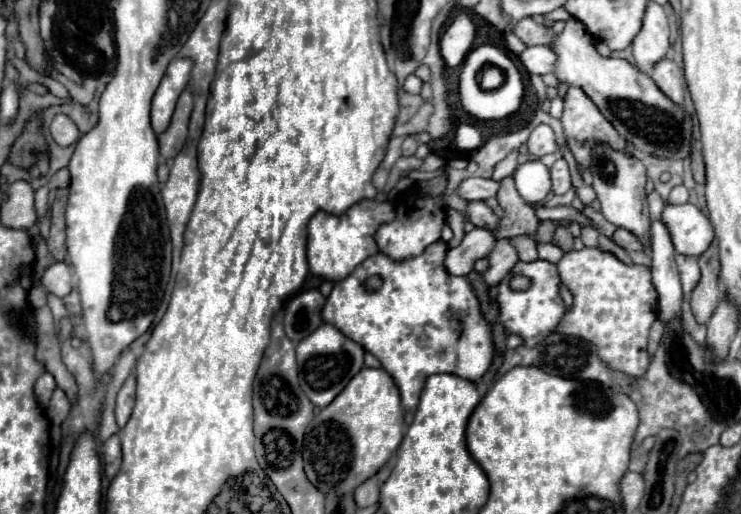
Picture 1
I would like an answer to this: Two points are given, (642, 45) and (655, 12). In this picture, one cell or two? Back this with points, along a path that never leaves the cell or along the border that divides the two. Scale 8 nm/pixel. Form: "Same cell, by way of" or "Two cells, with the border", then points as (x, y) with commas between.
Same cell, by way of (651, 29)

